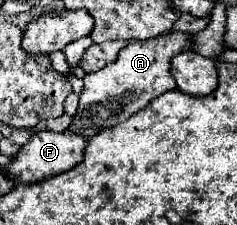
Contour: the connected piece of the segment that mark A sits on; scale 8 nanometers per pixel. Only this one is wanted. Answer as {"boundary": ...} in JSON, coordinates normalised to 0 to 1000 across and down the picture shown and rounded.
{"boundary":[[[709,142],[675,151],[641,178],[608,187],[540,187],[489,276],[439,293],[414,320],[380,320],[354,347],[354,409],[338,418],[338,480],[321,516],[304,524],[295,587],[329,587],[354,613],[388,613],[414,596],[414,578],[473,569],[549,516],[565,516],[582,489],[624,471],[658,427],[734,400],[734,338],[717,329],[717,267],[759,240],[810,222],[802,151],[785,142]]]}

